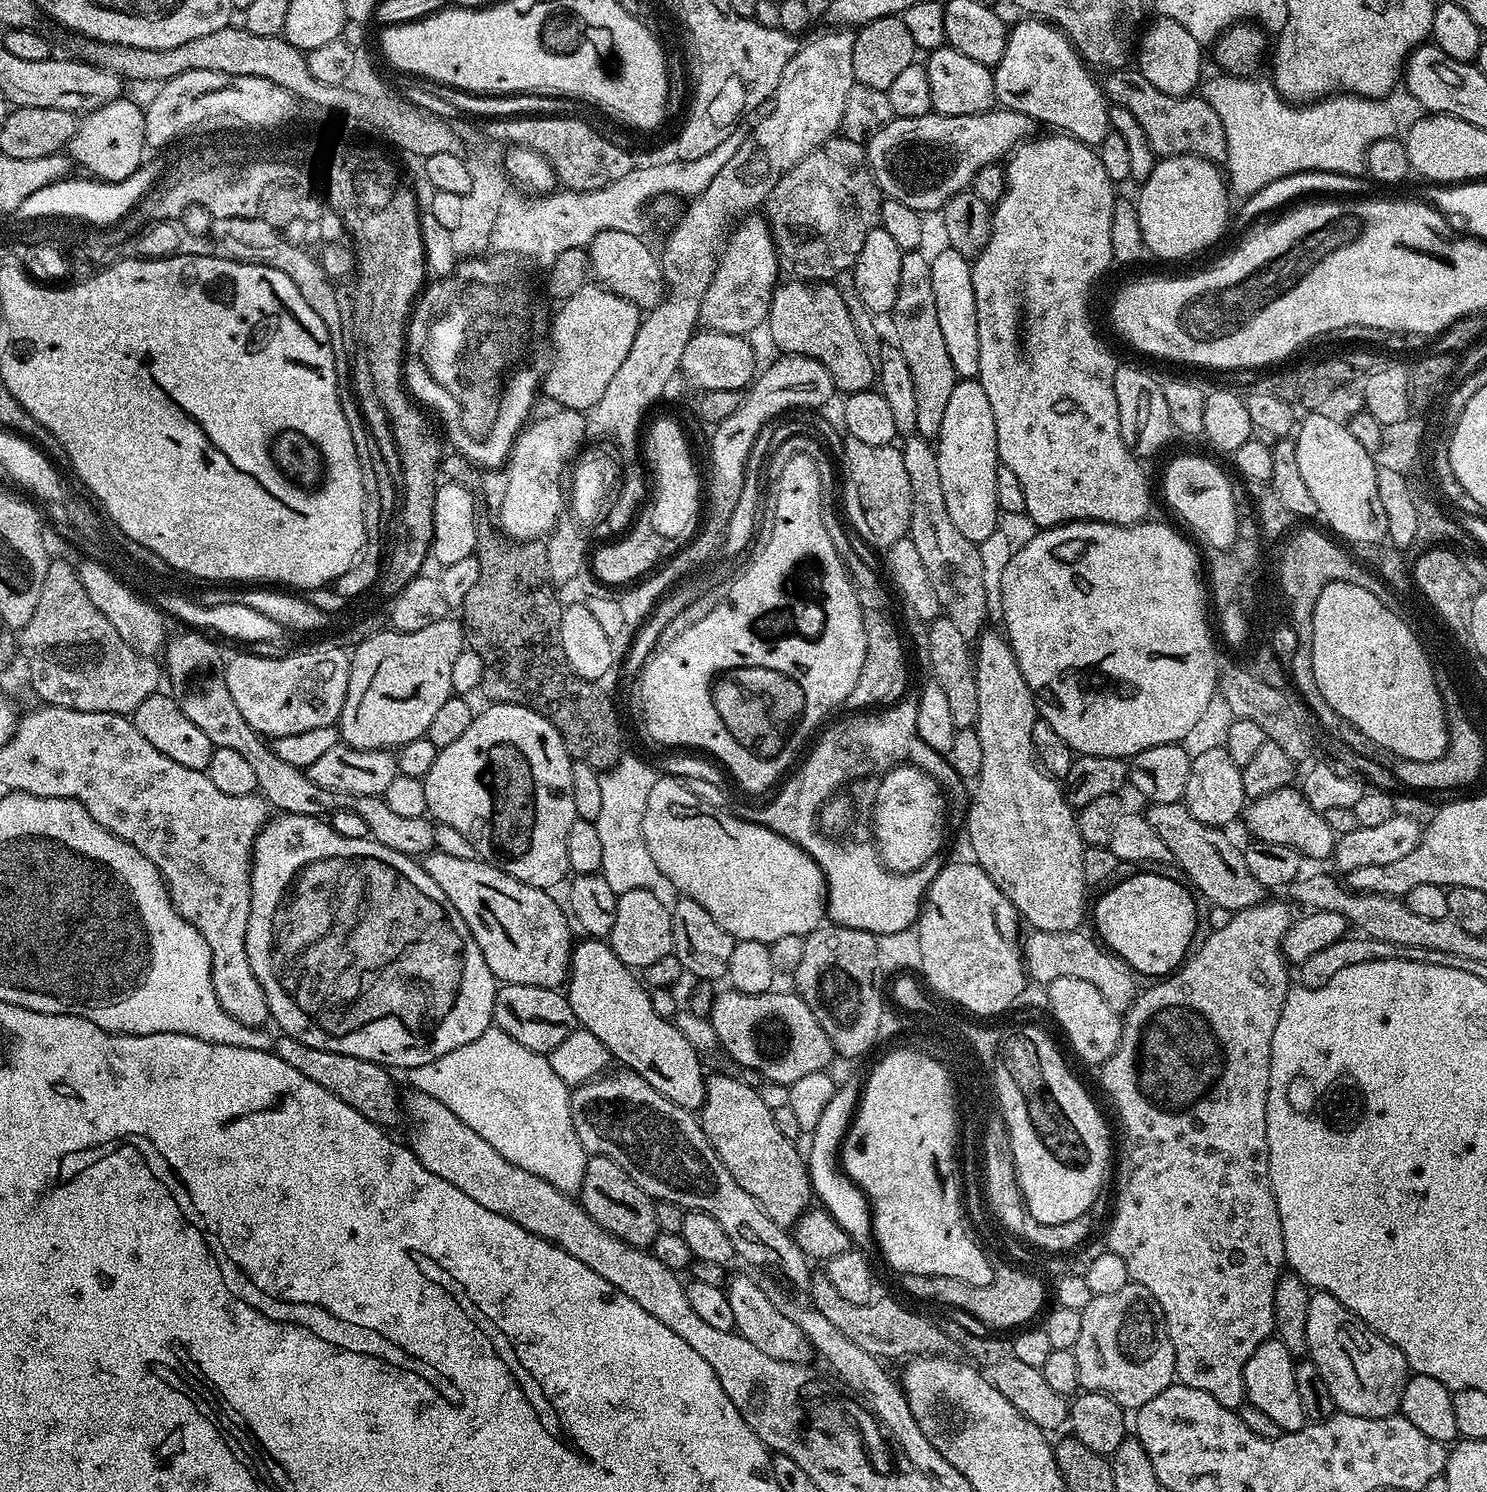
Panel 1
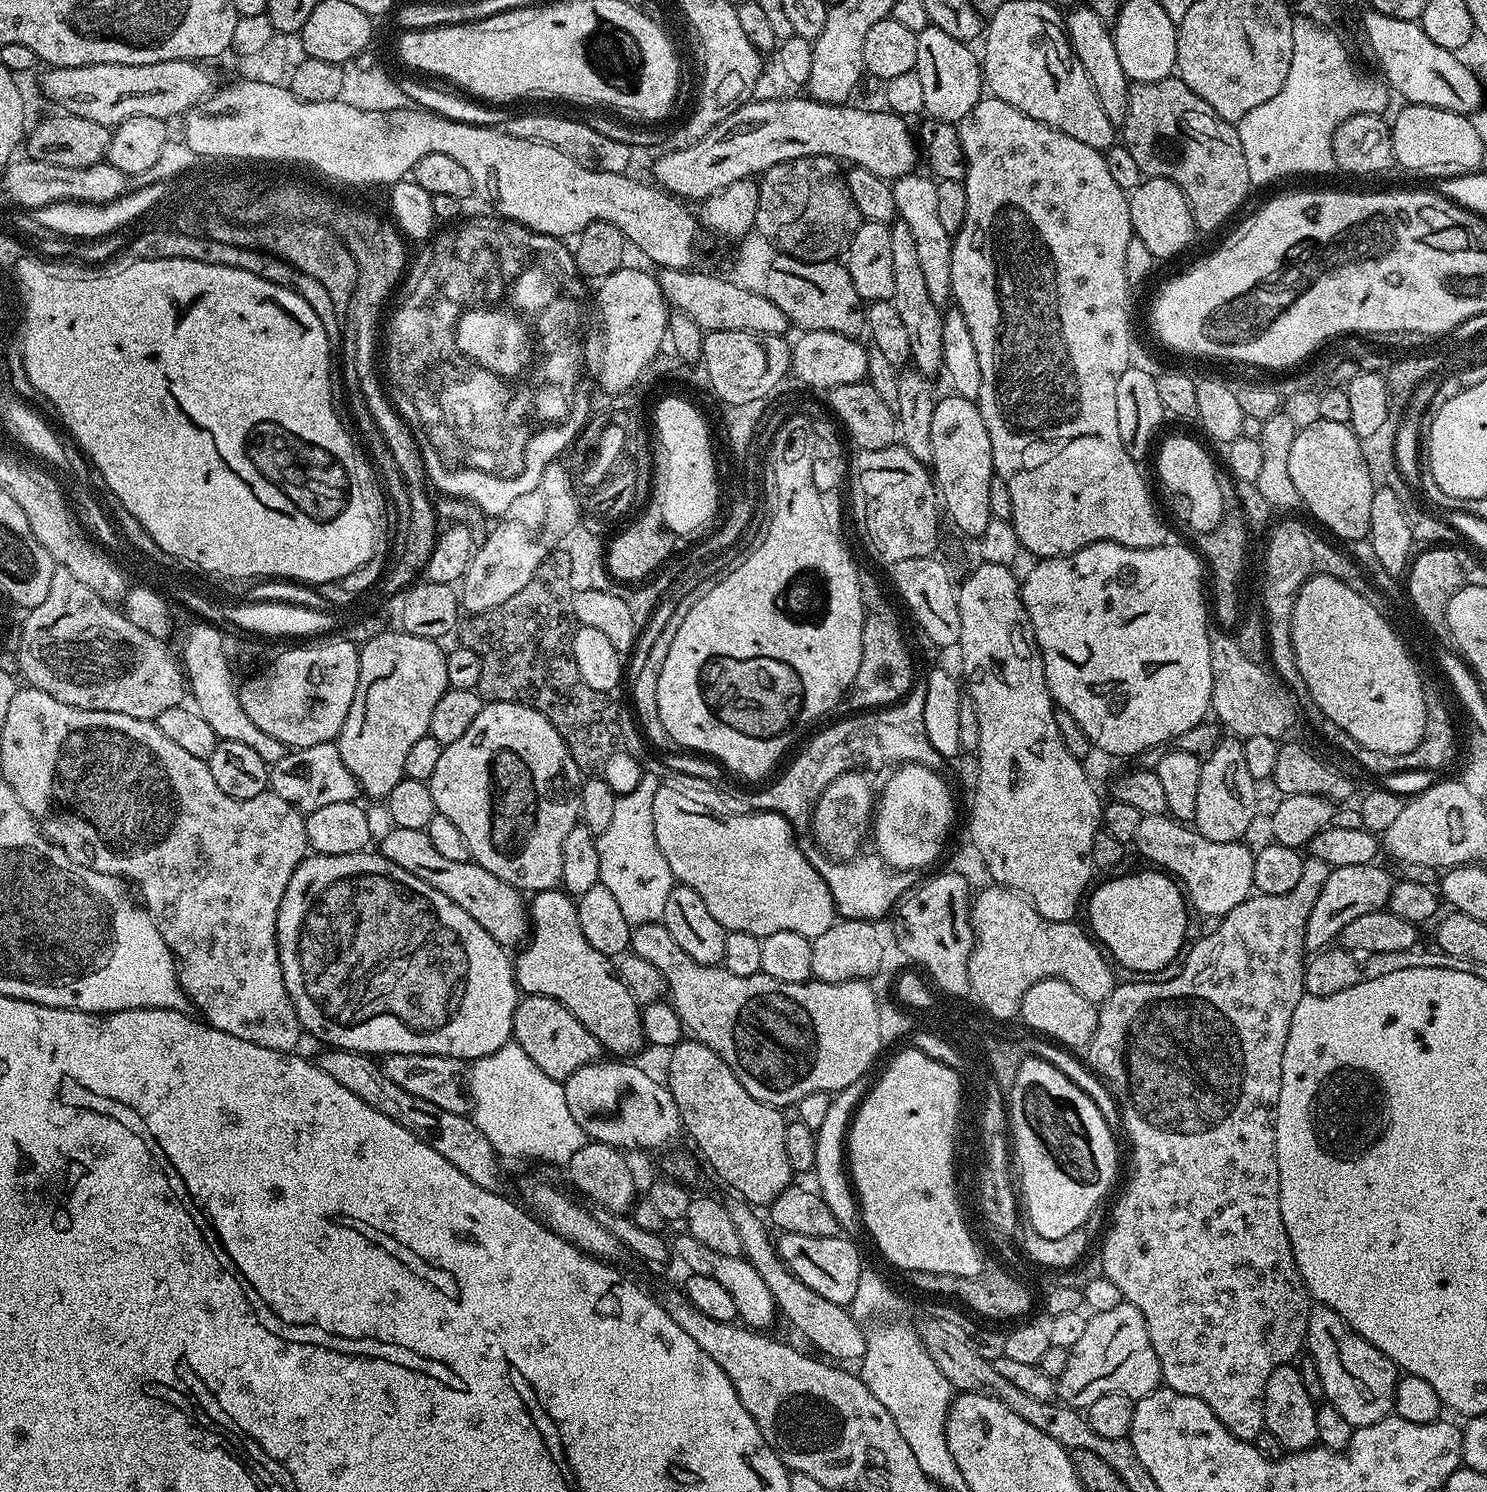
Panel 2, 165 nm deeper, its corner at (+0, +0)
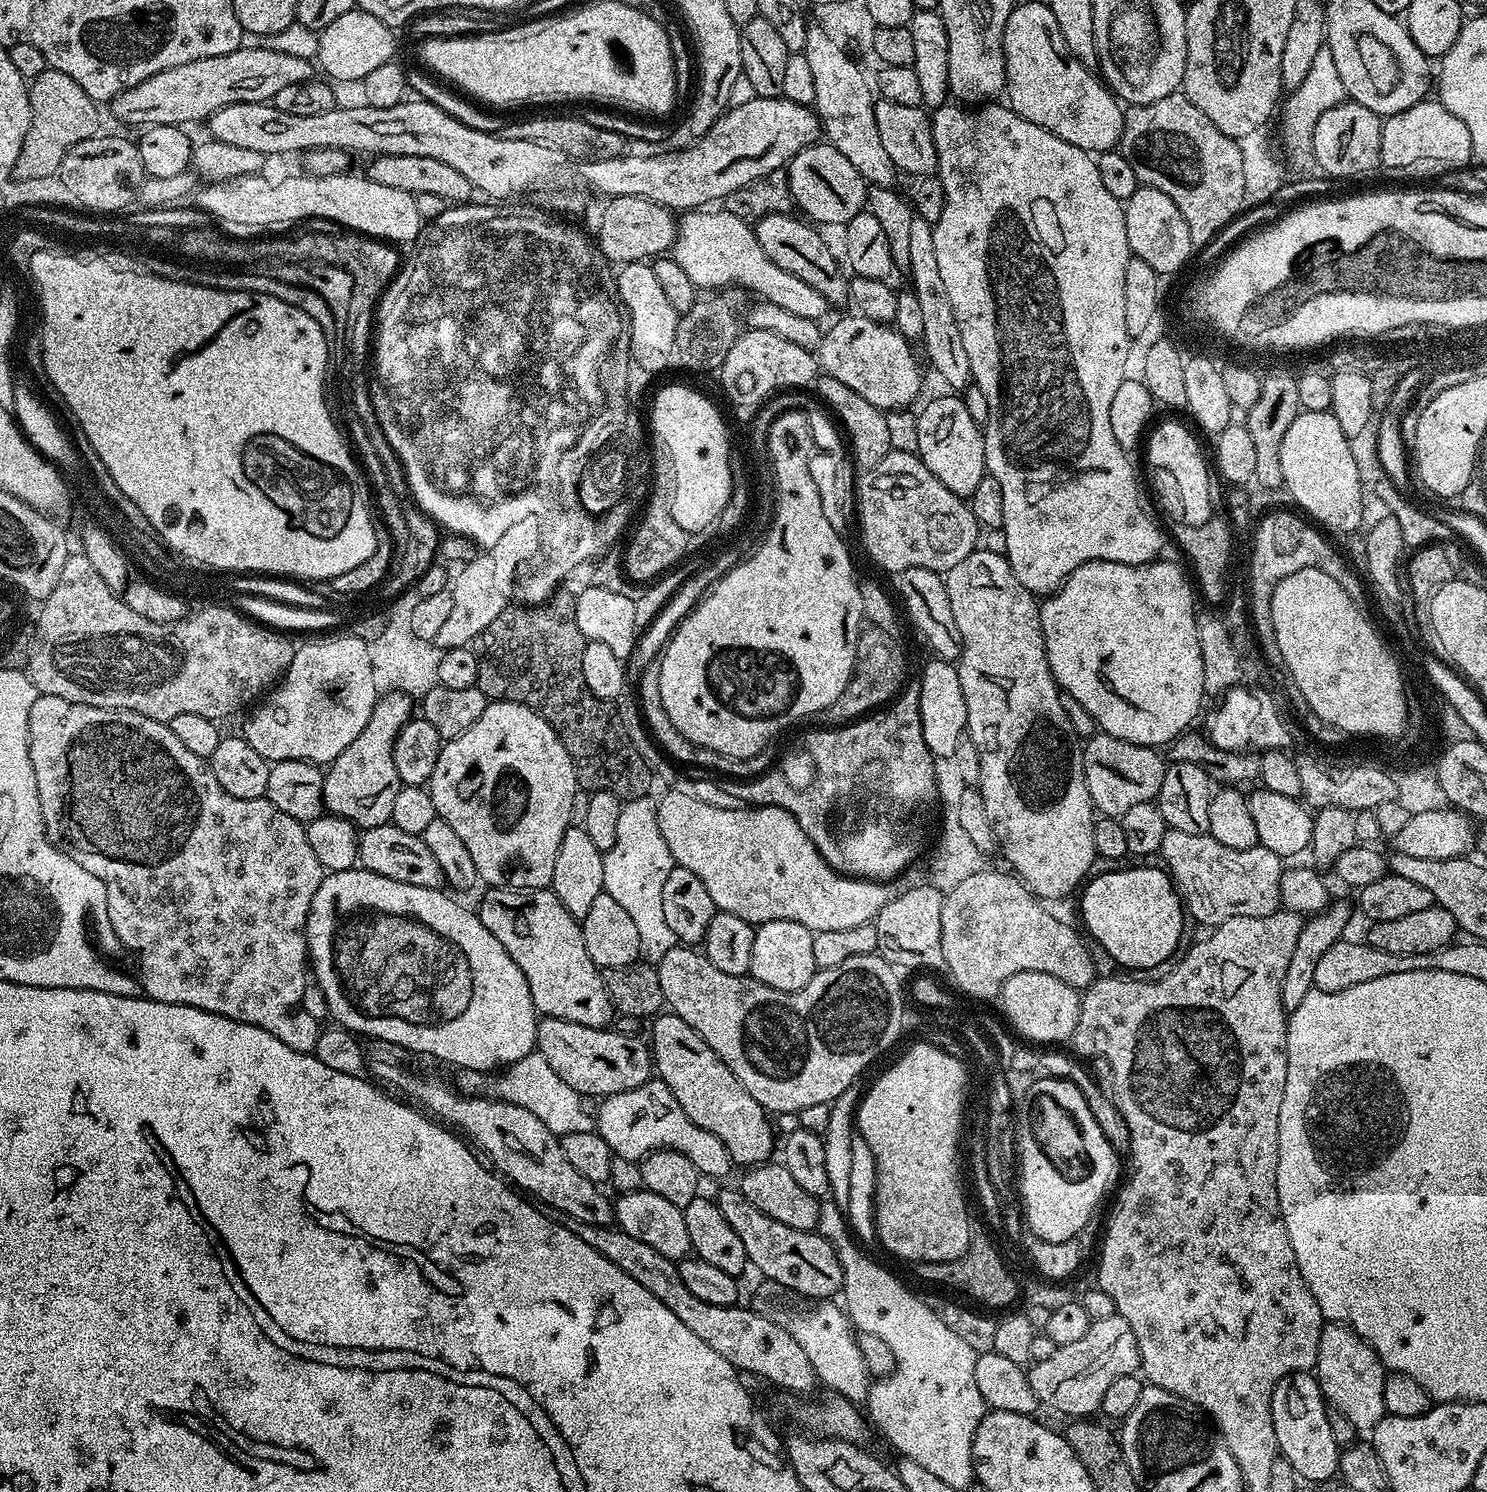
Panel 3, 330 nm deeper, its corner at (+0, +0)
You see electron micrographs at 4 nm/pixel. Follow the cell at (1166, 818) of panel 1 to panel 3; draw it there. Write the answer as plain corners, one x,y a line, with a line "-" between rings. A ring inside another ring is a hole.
1097,731
1095,736
1087,737
1082,751
1086,786
1090,790
1093,809
1101,817
1124,816
1130,806
1153,803
1158,790
1162,790
1166,760
1159,756
1156,748
1126,742
1122,738
1114,738
1110,734

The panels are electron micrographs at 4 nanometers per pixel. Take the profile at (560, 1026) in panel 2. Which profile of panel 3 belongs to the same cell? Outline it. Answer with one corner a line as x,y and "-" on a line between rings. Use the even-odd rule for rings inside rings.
553,1016
536,1025
535,1051
546,1058
550,1070
581,1096
603,1098
632,1090
651,1079
654,1068
649,1045
637,1035
622,1034
612,1028
581,1026

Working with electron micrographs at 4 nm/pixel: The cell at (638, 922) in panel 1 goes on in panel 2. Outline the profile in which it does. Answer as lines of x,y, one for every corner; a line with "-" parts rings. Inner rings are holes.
662,922
635,925
632,929
630,952
631,955
638,958
646,958
646,962
651,962
653,966
658,966
658,970
662,970
662,978
666,978
668,983
667,995
670,997
671,1005
680,1016
683,1027
688,1030
700,1028
697,1032
694,1032
695,1039
700,1040
706,1046
710,1046
710,1050
714,1050
714,1054
718,1054
718,1058
722,1058
722,1062
726,1062
726,1066
730,1066
730,1070
735,1072
738,1082
742,1082
742,1086
746,1086
746,1090
751,1096
758,1098
758,1102
773,1104
774,1107
784,1110
787,1109
787,1104
788,1107
795,1106
799,1100
806,1098
806,1094
814,1094
815,1092
835,1094
841,1092
846,1086
850,1086
850,1082
865,1079
866,1073
864,1071
881,1055
881,1051
876,1049
876,1016
879,1001
875,990
868,985
871,983
867,979
857,978
846,982
827,984
813,978
804,984
791,984
790,982
778,982
778,978
770,978
764,972
750,974
749,976
730,974
730,970
726,970
723,966
694,962
694,958
690,958
690,954
686,954
686,950
682,950
682,946
678,946
678,942
674,942
674,938
670,938
670,930
666,930
666,926

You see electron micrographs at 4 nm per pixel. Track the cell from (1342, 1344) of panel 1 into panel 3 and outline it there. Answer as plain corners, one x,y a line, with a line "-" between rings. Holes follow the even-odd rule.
1335,1322
1325,1323
1318,1338
1318,1358
1314,1369
1316,1381
1327,1406
1335,1408
1357,1430
1371,1430
1385,1415
1382,1386
1386,1369
1380,1355
1351,1328

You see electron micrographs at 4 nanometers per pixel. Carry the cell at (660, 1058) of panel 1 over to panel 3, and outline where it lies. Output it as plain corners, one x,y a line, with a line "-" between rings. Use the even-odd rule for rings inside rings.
489,887
488,893
480,900
478,915
482,926
490,930
502,942
506,954
518,962
518,970
526,978
526,986
530,986
530,998
534,1002
537,1013
541,1017
553,1016
566,1022
576,1022
581,1026
607,1029
614,1020
614,1009
608,988
604,985
601,969
597,968
586,950
584,930
581,921
558,902
551,887
531,890
513,890
510,888

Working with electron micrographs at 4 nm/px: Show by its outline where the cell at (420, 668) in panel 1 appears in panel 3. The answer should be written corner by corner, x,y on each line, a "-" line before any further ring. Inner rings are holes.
401,691
383,693
377,699
374,710
370,714
370,722
366,722
366,730
338,754
338,758
327,765
324,772
324,806
333,816
341,816
348,819
360,830
382,826
389,823
394,810
394,798
398,798
398,790
401,782
398,778
398,770
394,770
394,742
398,738
398,730
402,730
404,723
413,715
411,695

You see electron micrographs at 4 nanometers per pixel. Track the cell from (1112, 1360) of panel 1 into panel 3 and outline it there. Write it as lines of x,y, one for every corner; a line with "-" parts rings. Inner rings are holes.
1114,1315
1093,1320
1090,1330
1086,1330
1086,1335
1078,1338
1078,1342
1059,1345
1051,1358
1033,1363
1027,1374
1034,1394
1045,1409
1053,1408
1067,1418
1088,1418
1099,1409
1102,1394
1106,1394
1110,1382
1114,1382
1114,1378
1133,1375
1139,1367
1134,1330
1130,1330
1126,1318

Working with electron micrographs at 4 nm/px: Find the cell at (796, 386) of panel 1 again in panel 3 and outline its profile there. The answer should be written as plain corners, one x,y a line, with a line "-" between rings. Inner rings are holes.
859,314
844,316
832,329
825,331
820,337
818,360
827,375
838,378
838,382
846,382
854,394
862,394
875,408
881,410
904,410
916,400
920,392
920,364
912,353
910,340
895,327
878,320
867,320

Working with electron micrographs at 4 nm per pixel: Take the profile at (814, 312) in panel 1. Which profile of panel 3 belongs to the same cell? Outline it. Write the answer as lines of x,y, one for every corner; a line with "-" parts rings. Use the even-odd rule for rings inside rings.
775,212
755,221
758,246
762,246
762,250
766,250
766,258
770,258
770,262
774,262
778,266
782,266
782,270
794,274
794,278
802,278
802,282
806,282
806,286
814,286
814,290
818,290
828,299
829,305
836,306
843,300
845,303
850,296
848,280
838,263
837,253
835,256
828,249
827,242
815,232
817,229
811,223
800,220
795,220
788,212

